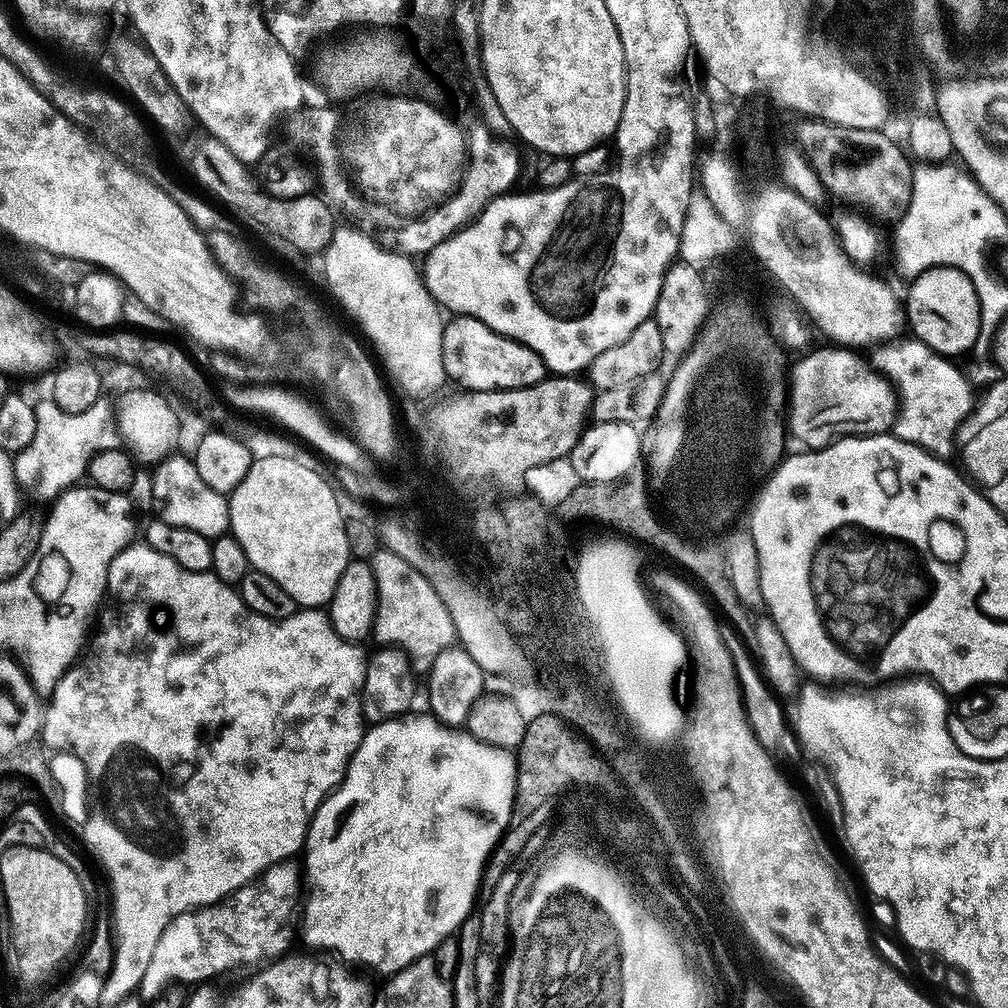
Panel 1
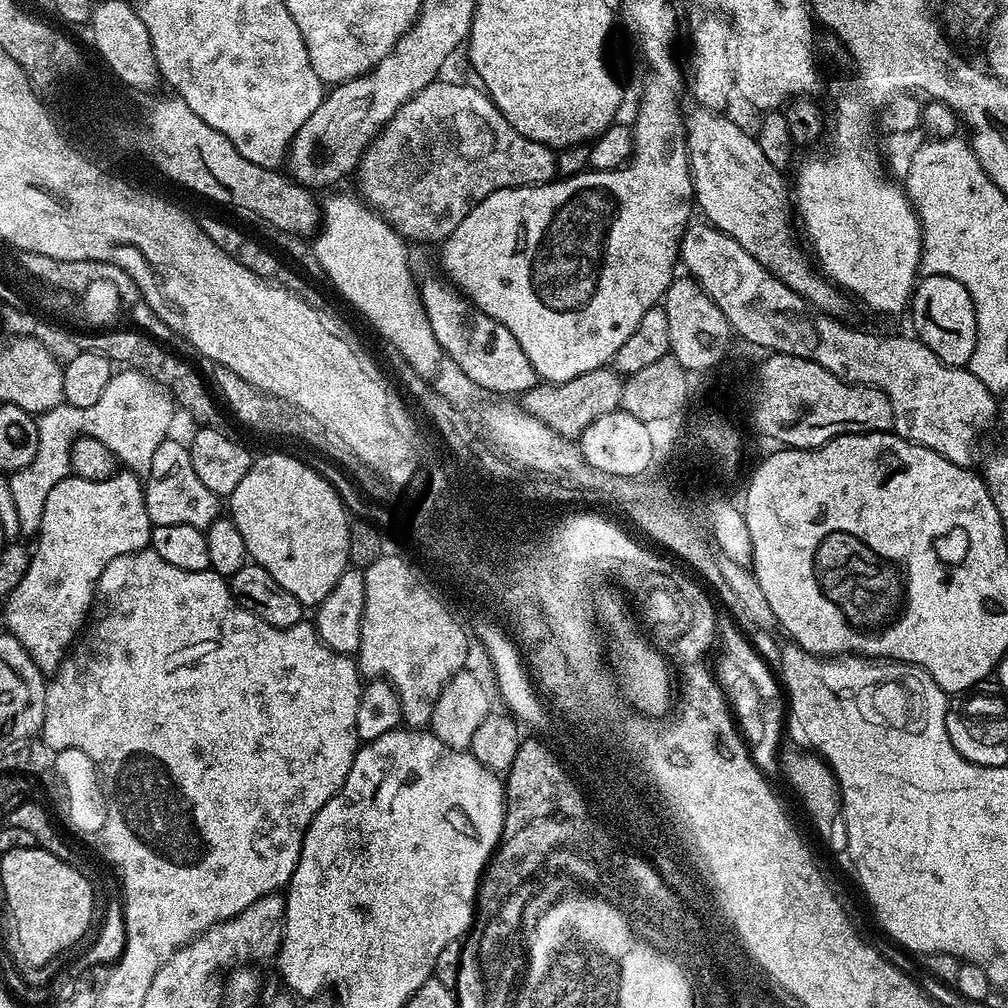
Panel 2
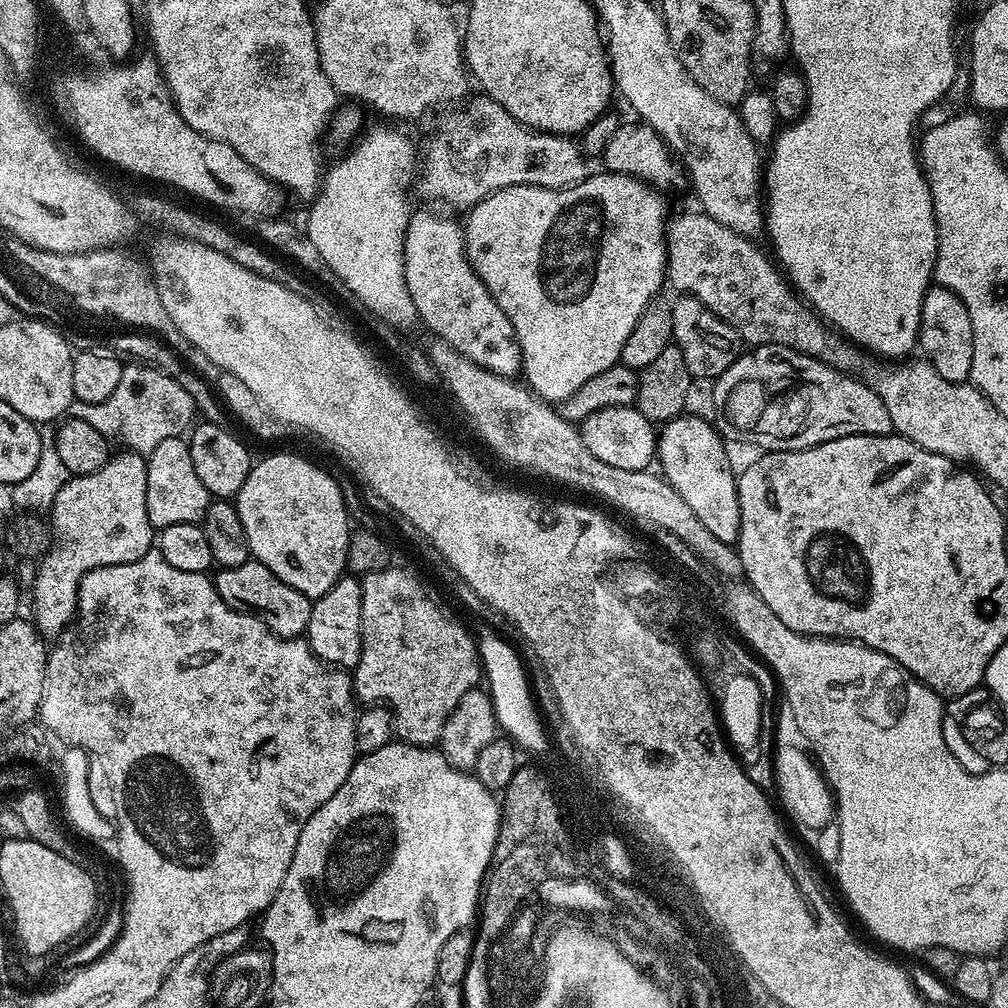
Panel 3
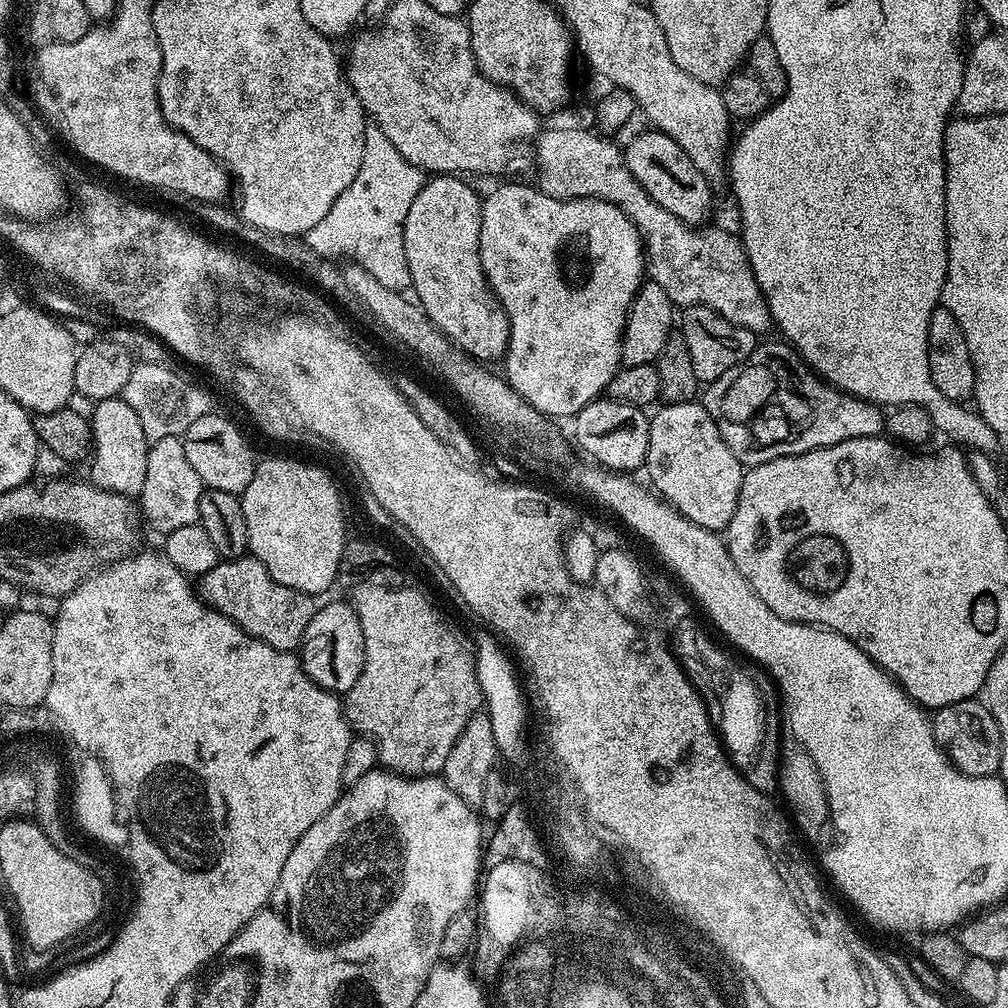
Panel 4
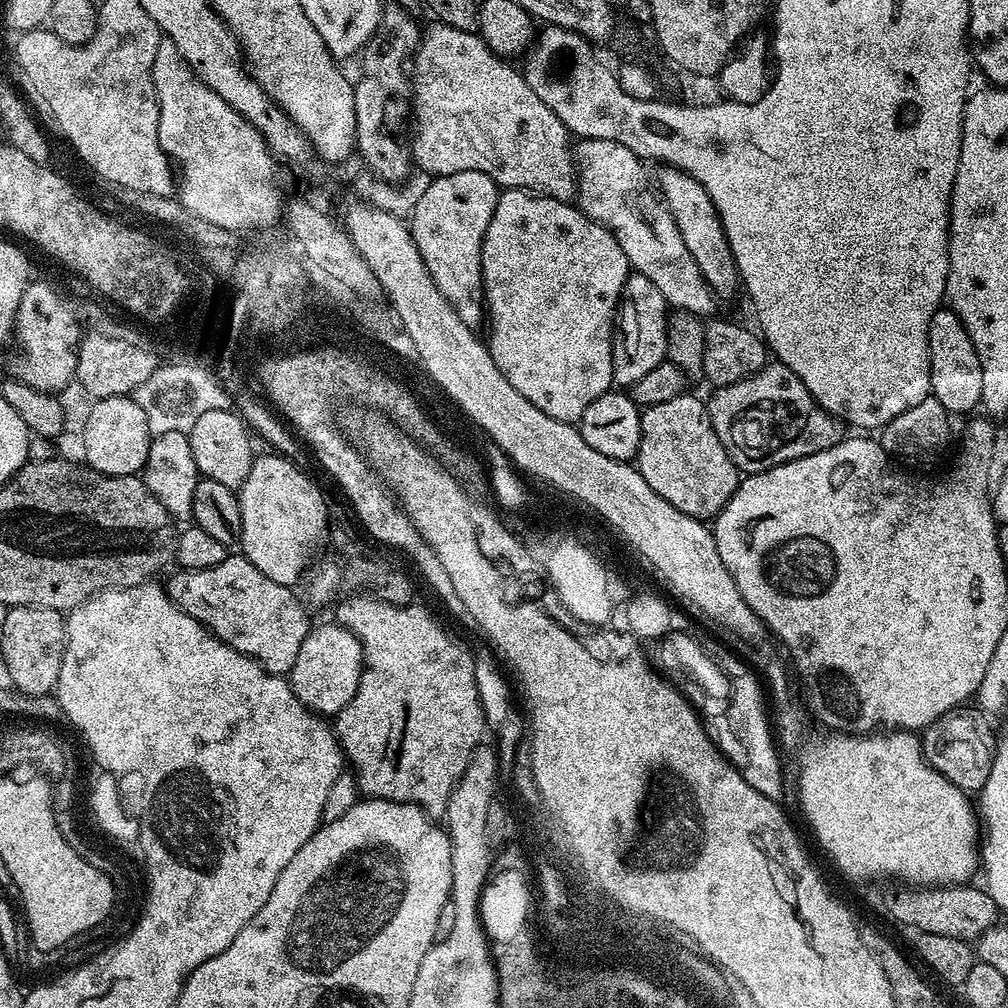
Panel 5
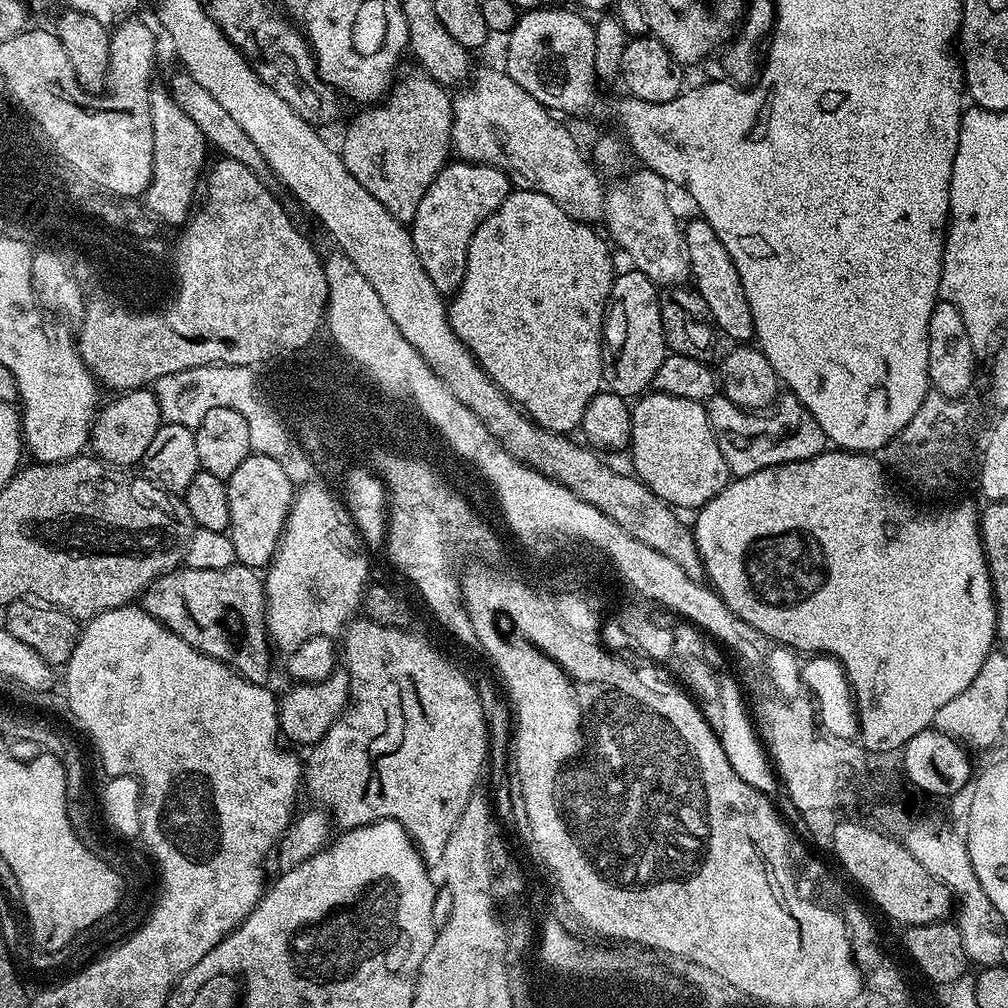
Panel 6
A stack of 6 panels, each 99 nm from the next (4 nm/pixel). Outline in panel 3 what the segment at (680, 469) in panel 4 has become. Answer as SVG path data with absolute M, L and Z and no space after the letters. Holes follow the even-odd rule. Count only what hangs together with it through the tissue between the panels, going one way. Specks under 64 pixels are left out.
M681 414L669 420L663 425L658 436L658 464L664 467L662 476L669 484L676 488L678 494L686 500L686 505L694 510L702 525L706 530L718 538L722 543L735 545L740 538L740 499L738 498L737 473L732 473L732 464L728 461L728 452L724 449L724 444L720 441L718 433L712 429L712 424L708 420L703 420L700 416L688 416Z

